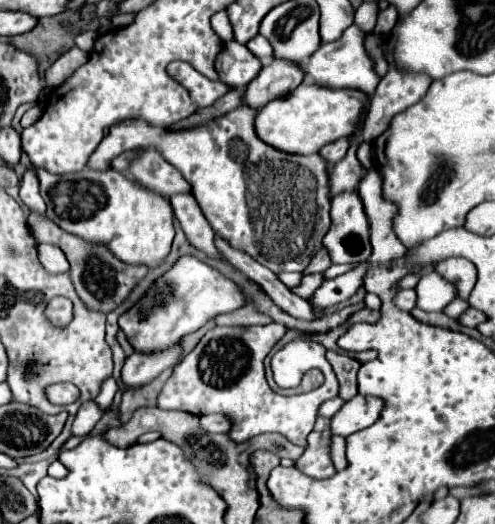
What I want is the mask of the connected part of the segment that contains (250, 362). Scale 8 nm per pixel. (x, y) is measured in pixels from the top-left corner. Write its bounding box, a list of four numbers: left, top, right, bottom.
[158,322,338,446]

